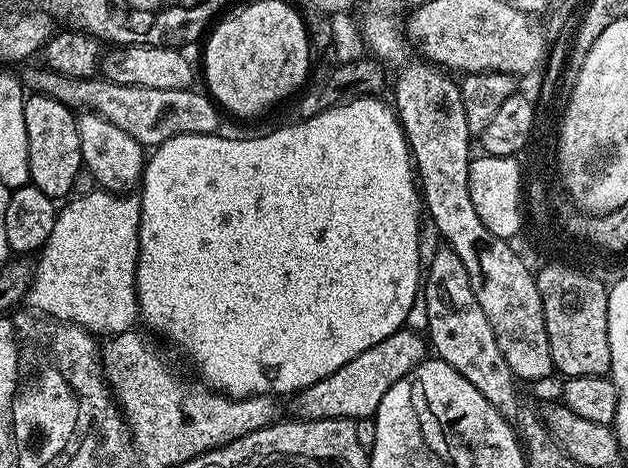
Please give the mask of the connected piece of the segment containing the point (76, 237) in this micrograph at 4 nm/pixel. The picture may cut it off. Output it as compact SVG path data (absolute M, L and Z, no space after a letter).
M97 189L94 193L77 195L69 198L56 212L54 229L50 237L44 242L43 247L38 252L32 272L32 284L26 296L26 303L33 312L41 315L48 315L51 319L61 319L67 323L78 325L86 329L97 337L111 337L113 335L126 335L133 330L132 327L141 318L140 299L136 295L136 266L138 265L138 253L140 252L140 196L136 193L117 193L115 191L105 191Z

